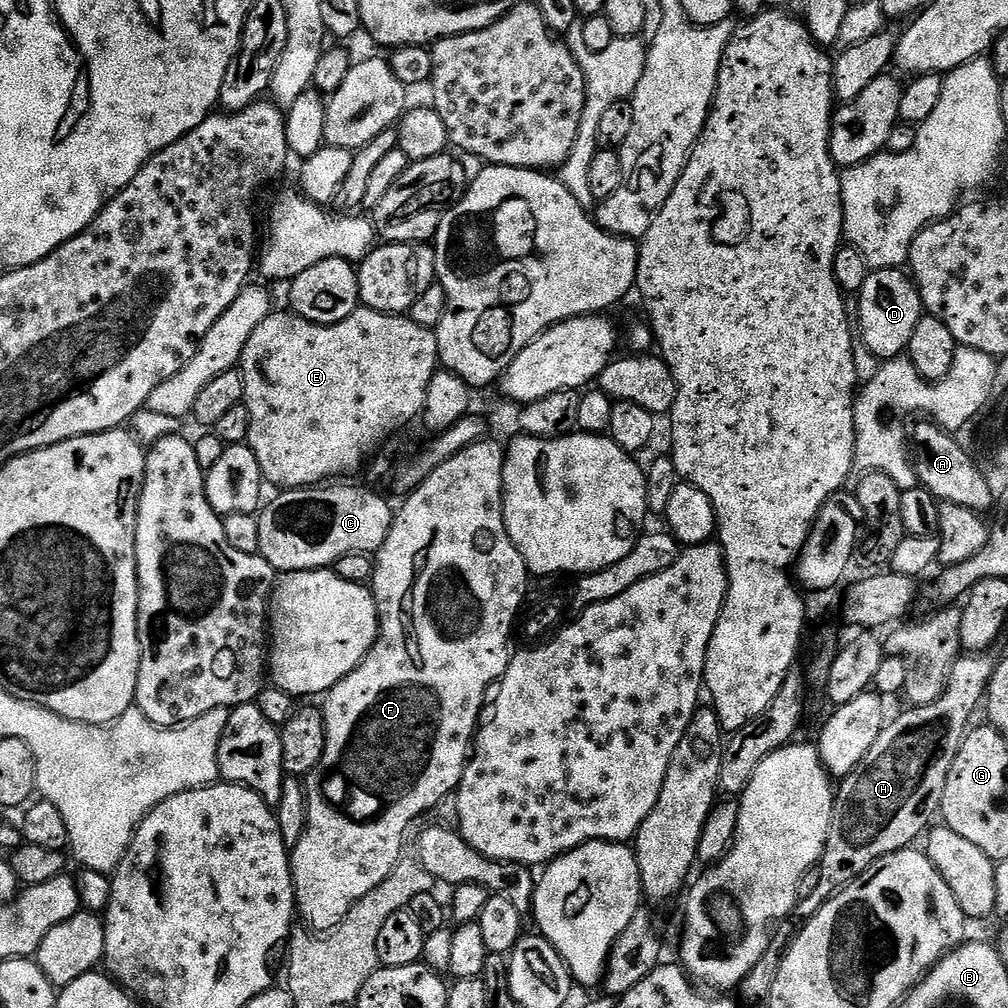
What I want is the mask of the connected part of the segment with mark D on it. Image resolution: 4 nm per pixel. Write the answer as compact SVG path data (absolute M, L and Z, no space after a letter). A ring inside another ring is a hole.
M878 268L869 271L866 282L858 293L858 299L858 336L873 357L886 361L907 353L908 343L922 315L920 292L916 289L911 275L900 268Z

